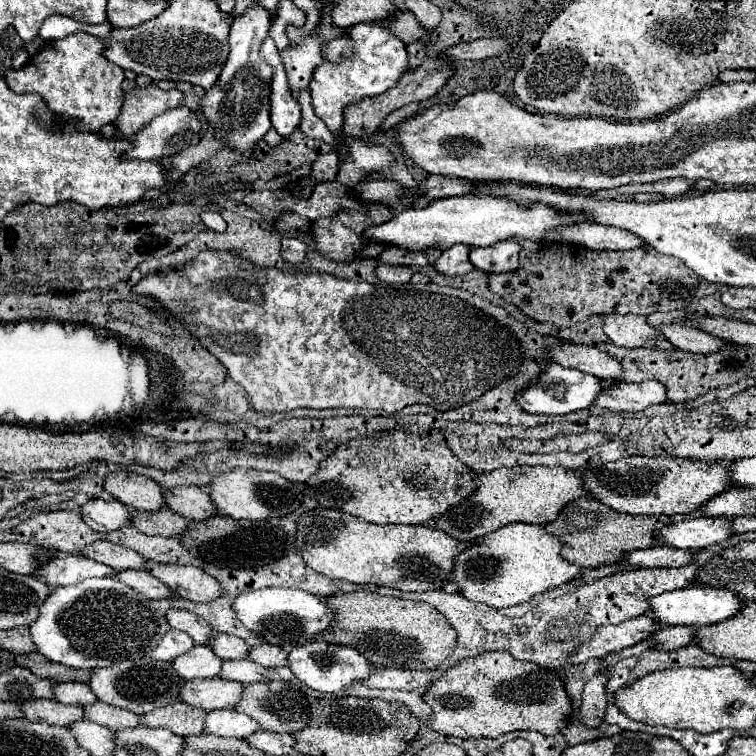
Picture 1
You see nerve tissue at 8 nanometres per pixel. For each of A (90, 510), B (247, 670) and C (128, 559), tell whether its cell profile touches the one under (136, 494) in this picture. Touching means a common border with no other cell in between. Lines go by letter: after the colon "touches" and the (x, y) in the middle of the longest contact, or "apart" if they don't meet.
A: touches (121, 502)
B: apart
C: apart

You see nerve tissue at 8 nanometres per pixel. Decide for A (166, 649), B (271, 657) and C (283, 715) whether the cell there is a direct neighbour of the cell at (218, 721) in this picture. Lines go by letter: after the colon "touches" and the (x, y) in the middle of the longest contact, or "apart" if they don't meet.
A: apart
B: apart
C: touches (249, 716)

